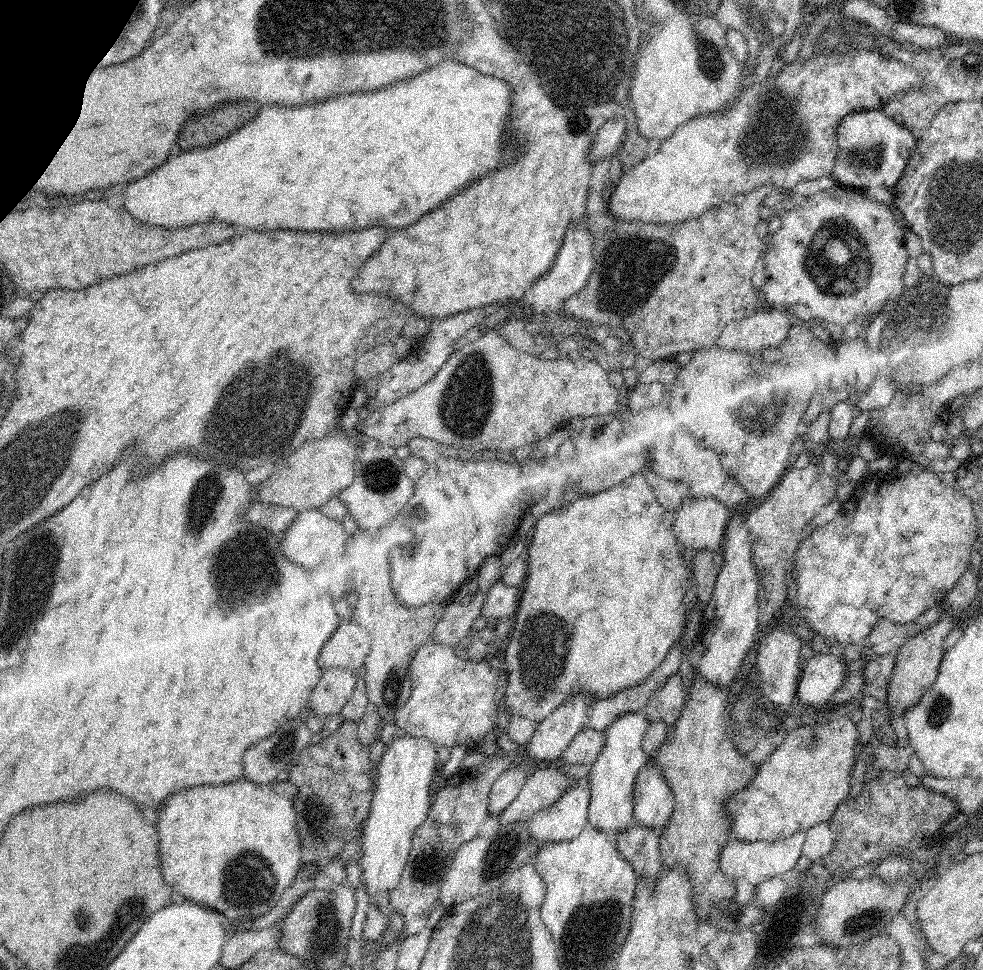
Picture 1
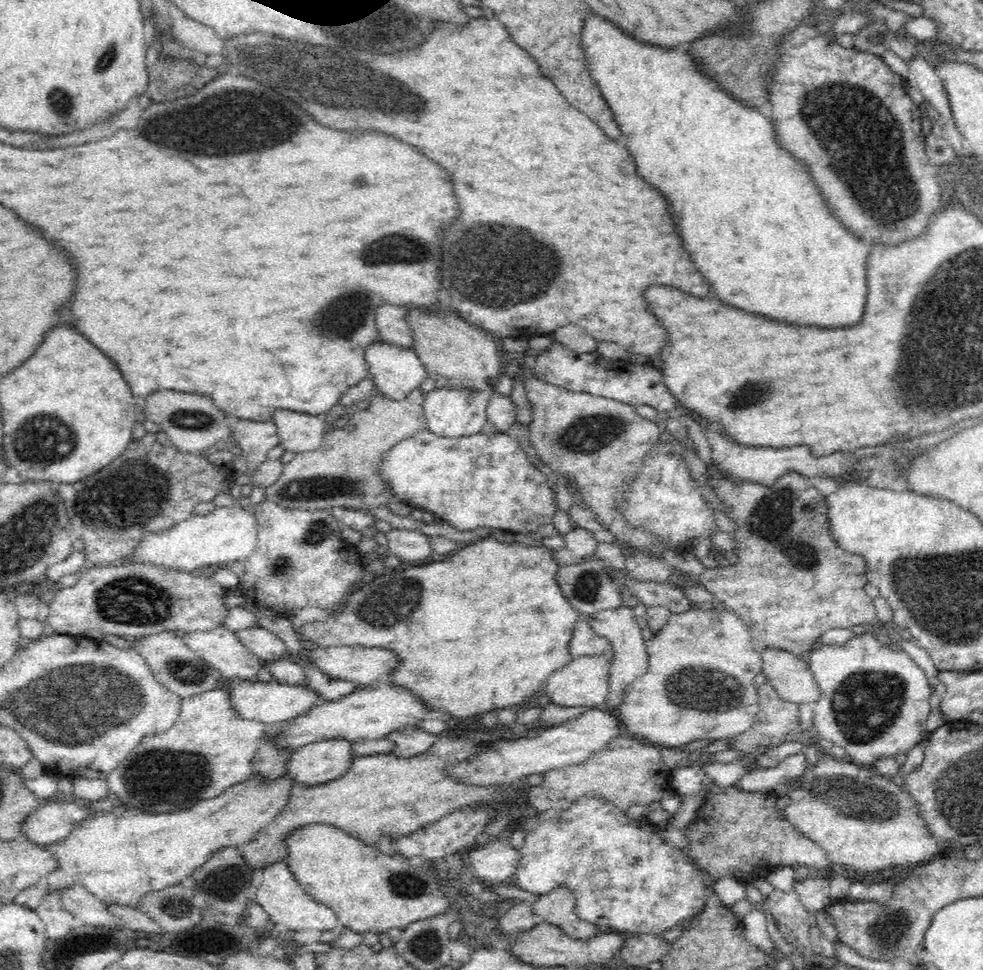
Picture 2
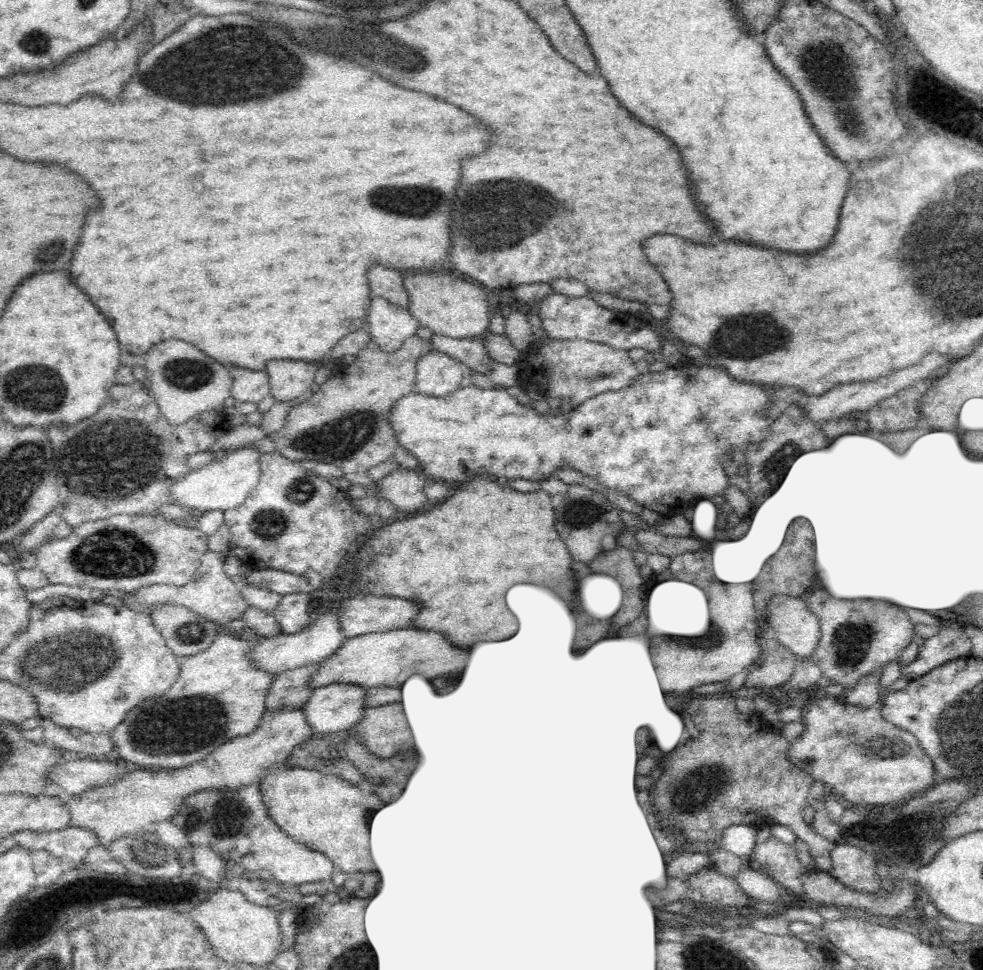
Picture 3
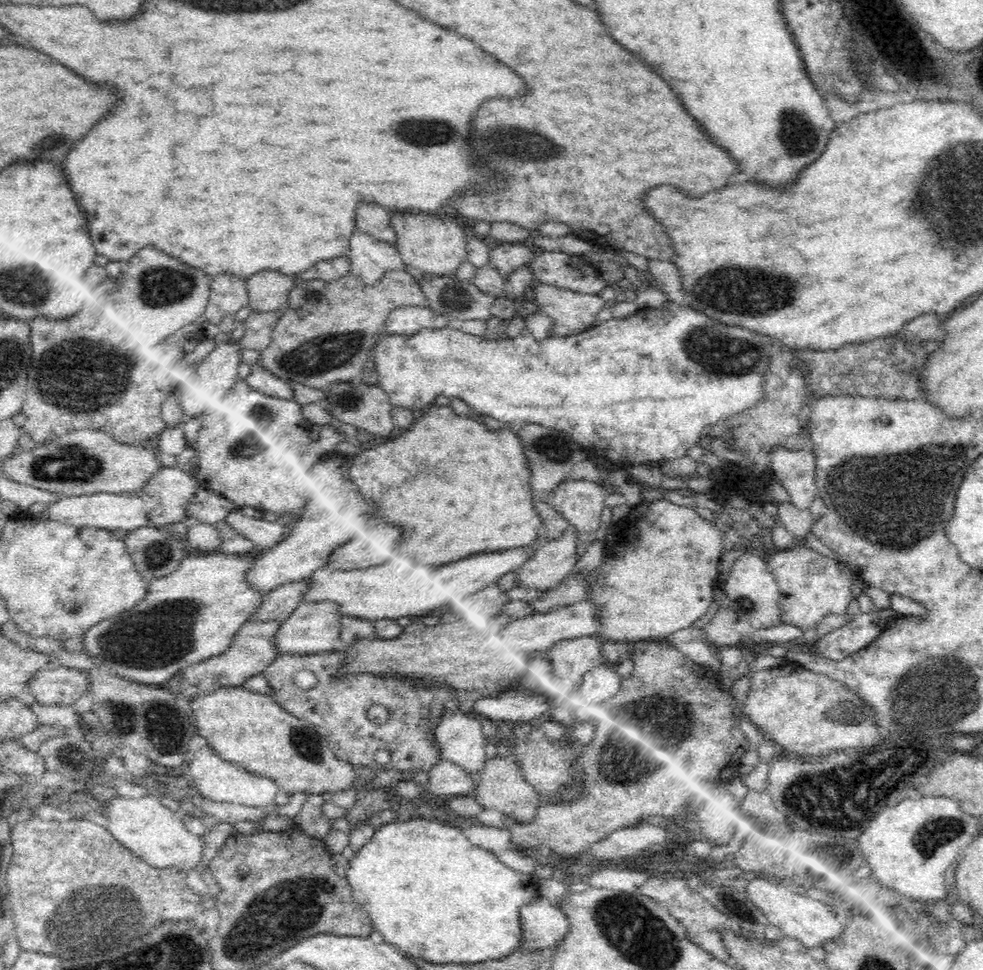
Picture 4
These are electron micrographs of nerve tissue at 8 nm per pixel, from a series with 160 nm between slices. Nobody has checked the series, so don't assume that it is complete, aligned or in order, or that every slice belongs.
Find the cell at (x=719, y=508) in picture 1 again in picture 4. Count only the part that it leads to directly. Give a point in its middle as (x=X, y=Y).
(x=549, y=568)

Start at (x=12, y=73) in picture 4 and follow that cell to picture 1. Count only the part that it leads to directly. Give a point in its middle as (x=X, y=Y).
(x=65, y=875)

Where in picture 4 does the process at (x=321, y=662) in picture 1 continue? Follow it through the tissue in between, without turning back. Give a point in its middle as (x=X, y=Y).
(x=269, y=290)

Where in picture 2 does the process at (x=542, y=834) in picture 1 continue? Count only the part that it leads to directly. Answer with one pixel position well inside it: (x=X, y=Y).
(x=269, y=703)

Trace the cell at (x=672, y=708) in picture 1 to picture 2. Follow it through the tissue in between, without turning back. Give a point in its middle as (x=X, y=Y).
(x=412, y=741)

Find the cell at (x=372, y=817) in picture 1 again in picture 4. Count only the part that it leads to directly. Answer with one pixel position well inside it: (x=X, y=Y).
(x=215, y=375)

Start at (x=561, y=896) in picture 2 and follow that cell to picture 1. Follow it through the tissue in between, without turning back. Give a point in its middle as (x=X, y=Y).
(x=886, y=635)

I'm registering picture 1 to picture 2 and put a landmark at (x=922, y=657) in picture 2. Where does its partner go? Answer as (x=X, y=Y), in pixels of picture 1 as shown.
(x=820, y=190)

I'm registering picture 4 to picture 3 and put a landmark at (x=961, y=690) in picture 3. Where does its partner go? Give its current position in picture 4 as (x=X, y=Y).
(x=901, y=661)

